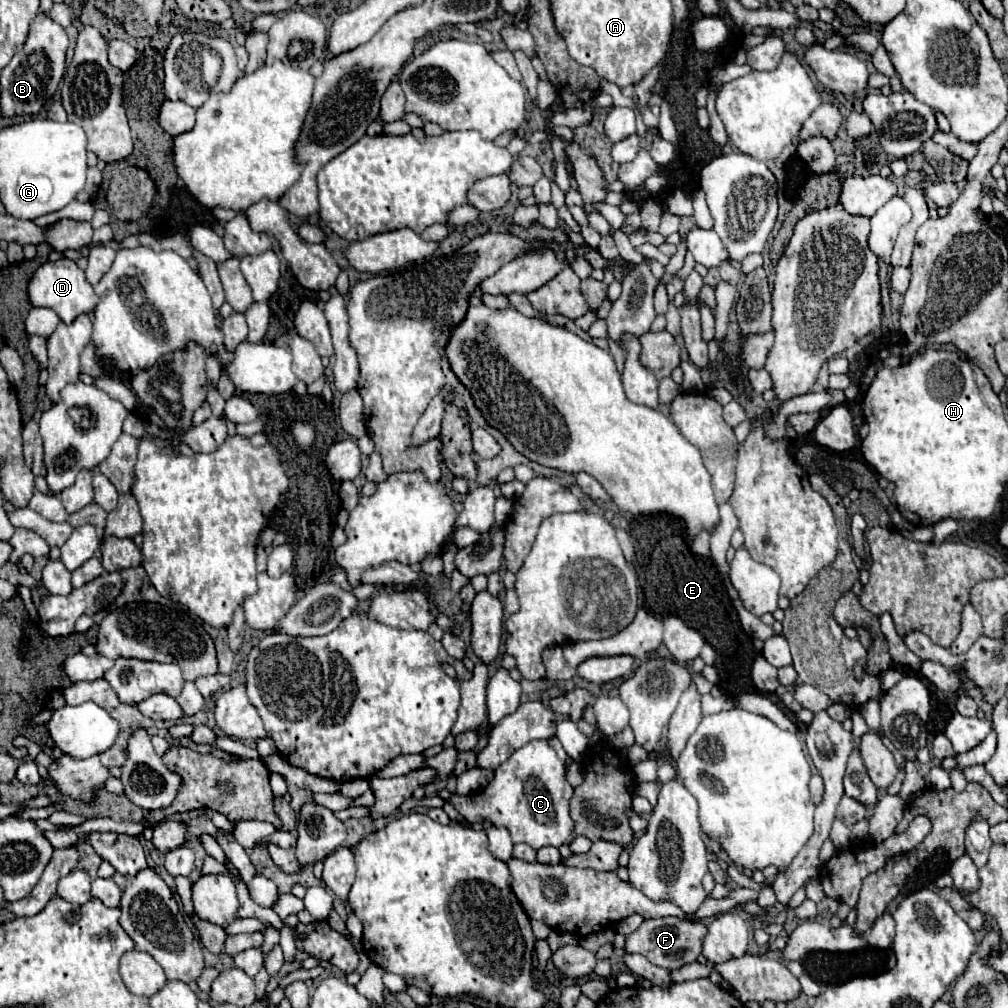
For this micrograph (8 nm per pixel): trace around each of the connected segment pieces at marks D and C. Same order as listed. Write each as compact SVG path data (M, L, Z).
M60 258L56 262L42 264L34 272L34 276L28 284L28 296L30 296L32 306L44 306L44 308L54 310L60 316L60 320L66 324L72 322L82 312L92 312L94 306L98 304L98 296L94 294L84 272L76 266L76 262L72 262L68 258Z
M536 740L516 750L508 762L500 764L494 780L476 794L458 796L452 794L450 804L472 824L490 820L494 826L506 826L512 834L512 842L530 844L534 850L544 846L556 846L570 842L574 824L568 814L568 802L572 798L572 786L566 780L566 766L548 746L548 740Z

